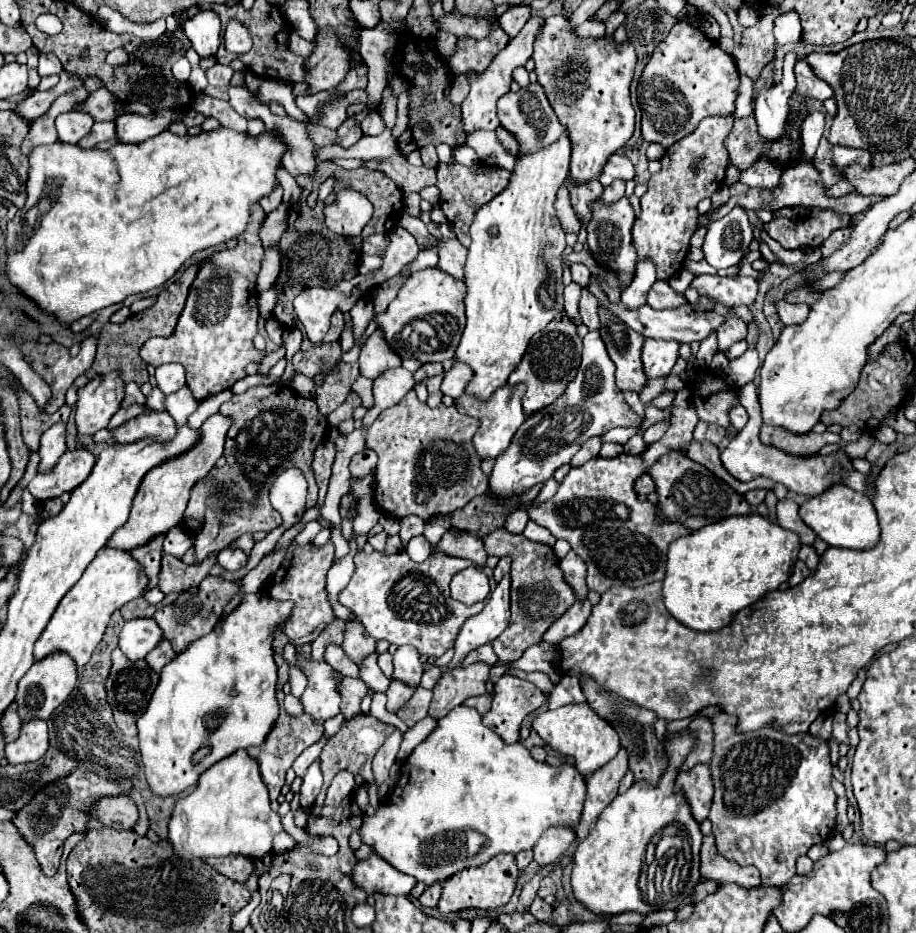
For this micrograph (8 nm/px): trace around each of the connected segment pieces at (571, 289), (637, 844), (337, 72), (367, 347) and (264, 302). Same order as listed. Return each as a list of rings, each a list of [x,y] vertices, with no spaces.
[[[572,282],[565,286],[563,291],[564,308],[567,316],[576,325],[582,324],[582,320],[578,312],[578,300],[581,296],[581,288]]]
[[[680,732],[680,736],[674,736],[664,744],[664,750],[668,754],[668,770],[662,774],[660,784],[652,788],[646,782],[636,782],[628,788],[626,794],[618,794],[606,810],[598,816],[594,828],[588,832],[588,836],[578,844],[576,854],[574,854],[574,868],[572,868],[572,890],[574,898],[590,912],[594,914],[624,914],[624,912],[640,912],[648,914],[654,912],[654,906],[645,902],[638,890],[638,876],[640,876],[640,866],[644,860],[646,846],[650,838],[666,828],[672,822],[678,822],[682,830],[686,830],[690,838],[690,848],[692,851],[692,865],[690,876],[684,886],[681,895],[668,903],[671,910],[675,910],[681,901],[688,896],[698,883],[700,878],[700,844],[702,844],[702,834],[698,828],[698,822],[692,818],[688,802],[682,794],[674,794],[674,782],[678,776],[678,766],[684,762],[686,754],[692,750],[694,738],[692,734]]]
[[[322,28],[316,36],[316,46],[310,54],[310,58],[304,62],[306,76],[304,82],[308,86],[306,94],[316,94],[322,90],[332,90],[336,88],[346,72],[350,70],[348,66],[348,50],[340,46],[334,30]]]
[[[374,330],[368,336],[366,344],[360,350],[358,362],[360,362],[360,374],[366,376],[366,378],[370,378],[370,380],[378,378],[388,368],[396,368],[396,366],[402,364],[400,356],[394,354],[390,350],[388,342],[384,340],[382,330]]]
[[[274,288],[270,290],[264,290],[258,294],[258,308],[260,308],[260,318],[270,318],[272,314],[272,308],[276,306],[276,300],[278,300],[278,292]]]

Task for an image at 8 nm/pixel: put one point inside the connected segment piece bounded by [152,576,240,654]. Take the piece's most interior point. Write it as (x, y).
(191, 616)

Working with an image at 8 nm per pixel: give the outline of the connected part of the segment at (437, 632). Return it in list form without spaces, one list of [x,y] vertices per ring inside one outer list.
[[[404,550],[390,556],[382,552],[358,552],[354,556],[354,564],[356,568],[352,580],[340,592],[340,604],[352,610],[364,624],[366,632],[376,640],[382,638],[394,642],[396,646],[410,644],[420,654],[438,658],[454,646],[456,636],[468,616],[474,616],[484,608],[484,602],[472,606],[456,602],[448,592],[450,578],[470,566],[470,562],[464,558],[434,550],[428,560],[416,564]]]

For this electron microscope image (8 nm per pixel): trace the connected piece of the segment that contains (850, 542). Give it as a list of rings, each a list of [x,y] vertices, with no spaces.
[[[836,484],[828,490],[824,490],[824,494],[818,494],[818,496],[812,496],[810,500],[806,500],[800,506],[800,518],[828,546],[850,548],[850,550],[868,550],[868,548],[876,546],[876,542],[880,538],[878,516],[876,516],[876,510],[874,510],[870,498],[844,484]]]

